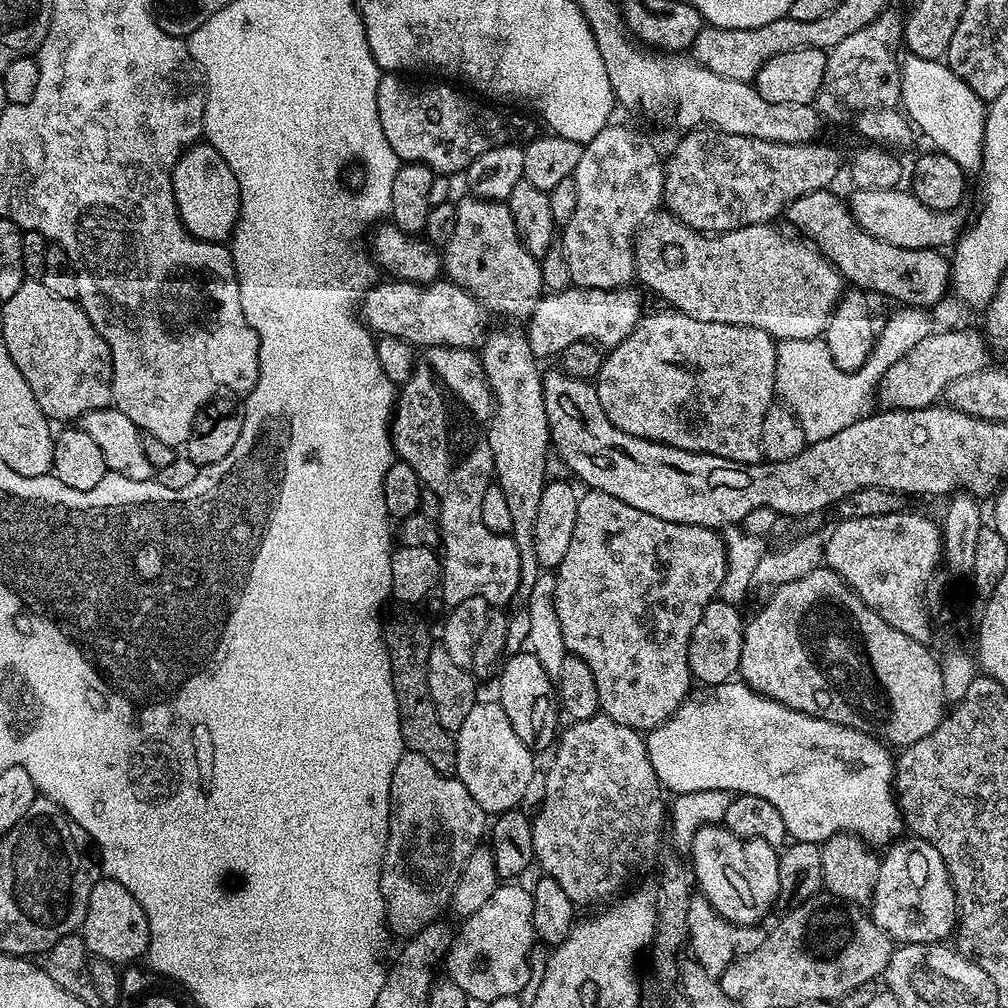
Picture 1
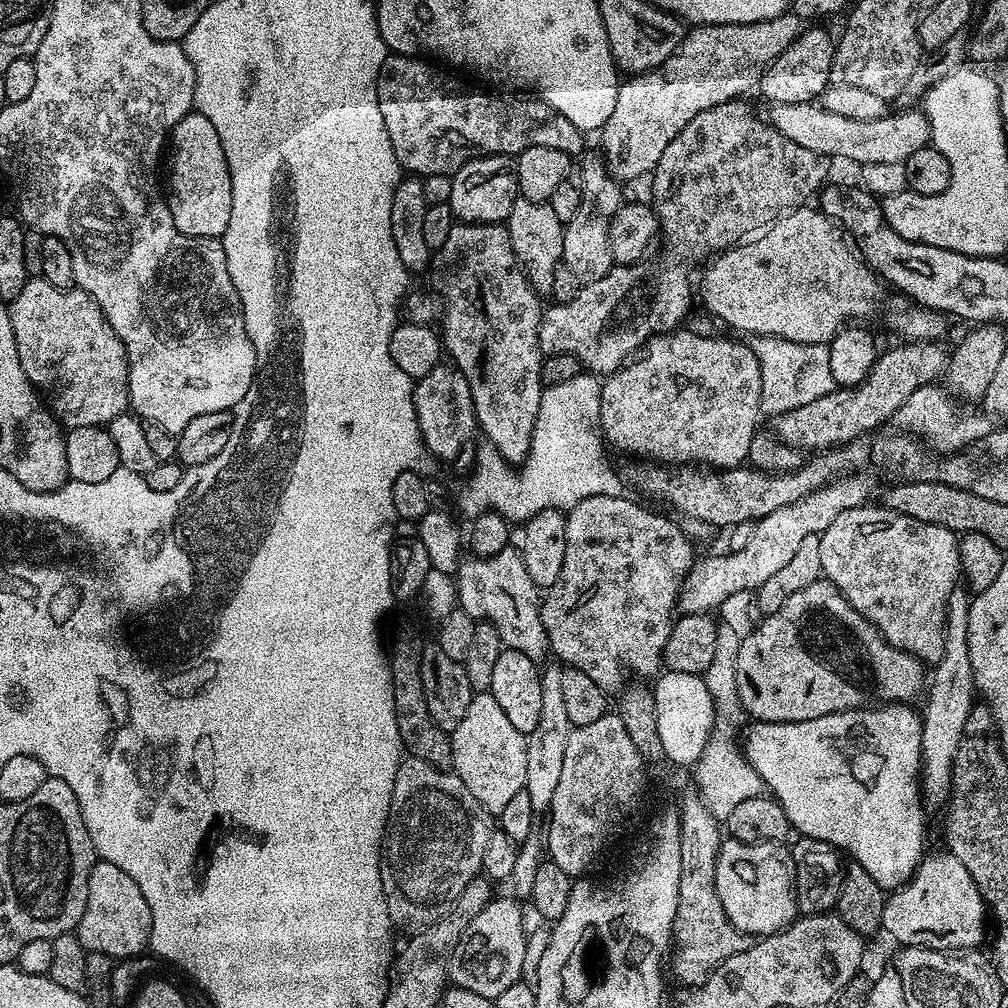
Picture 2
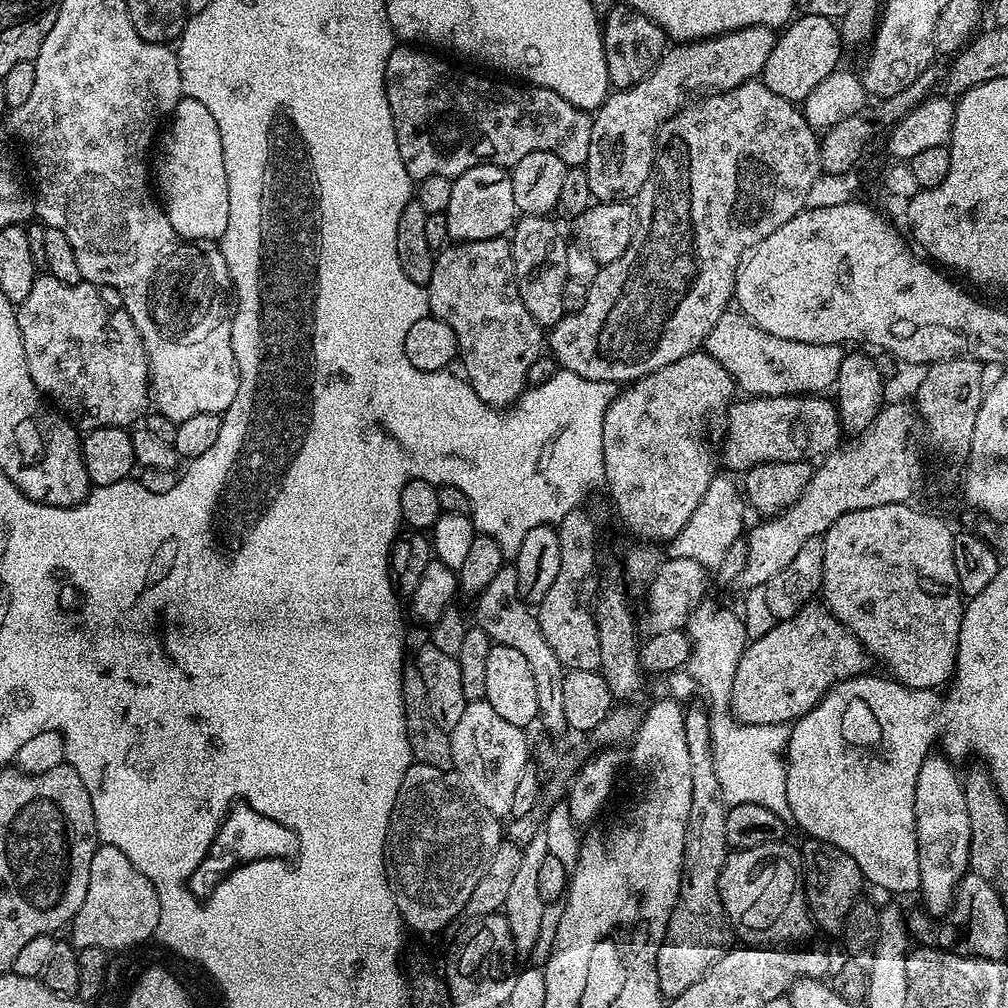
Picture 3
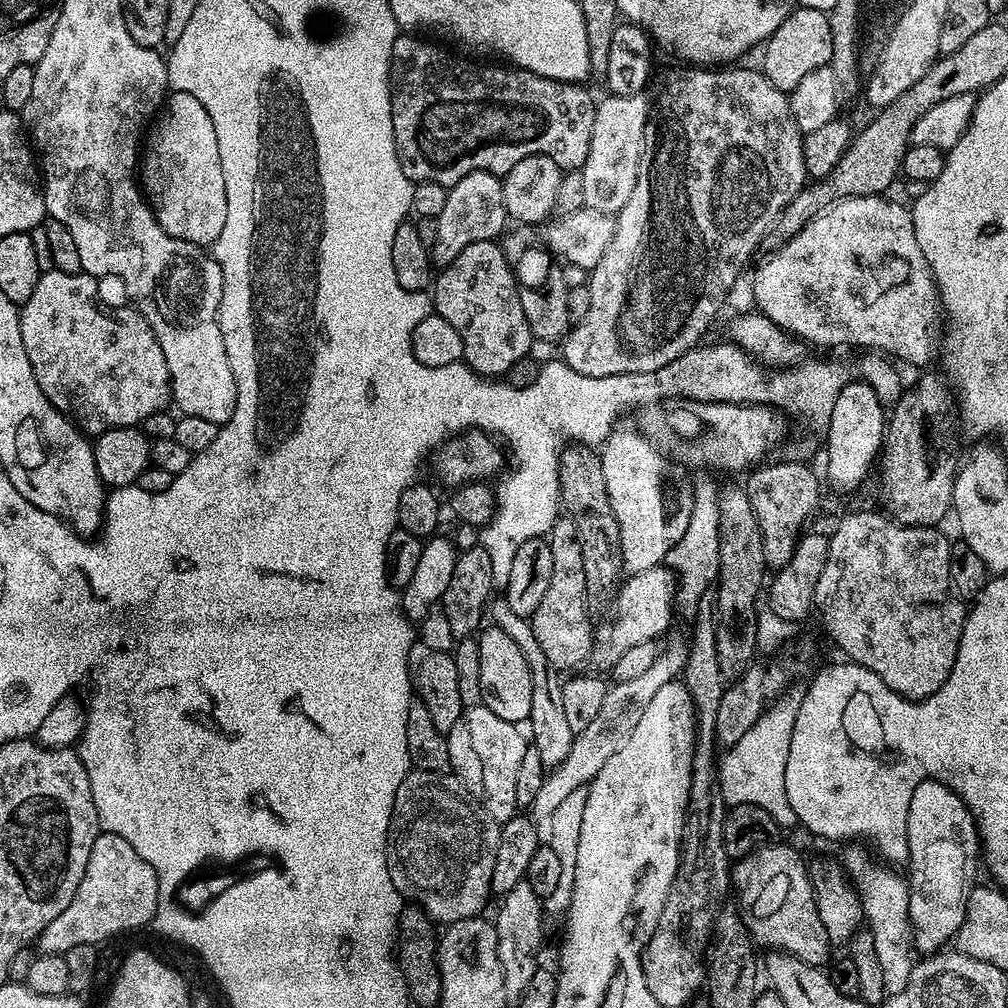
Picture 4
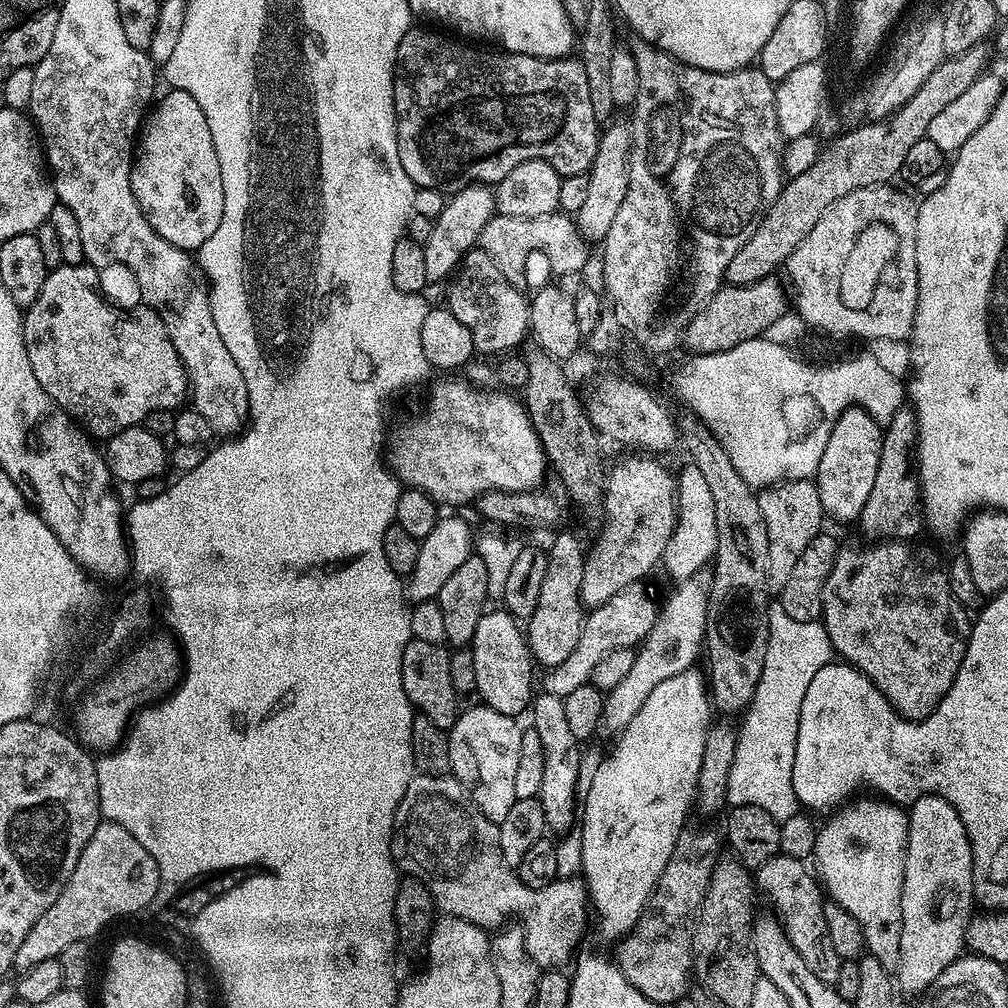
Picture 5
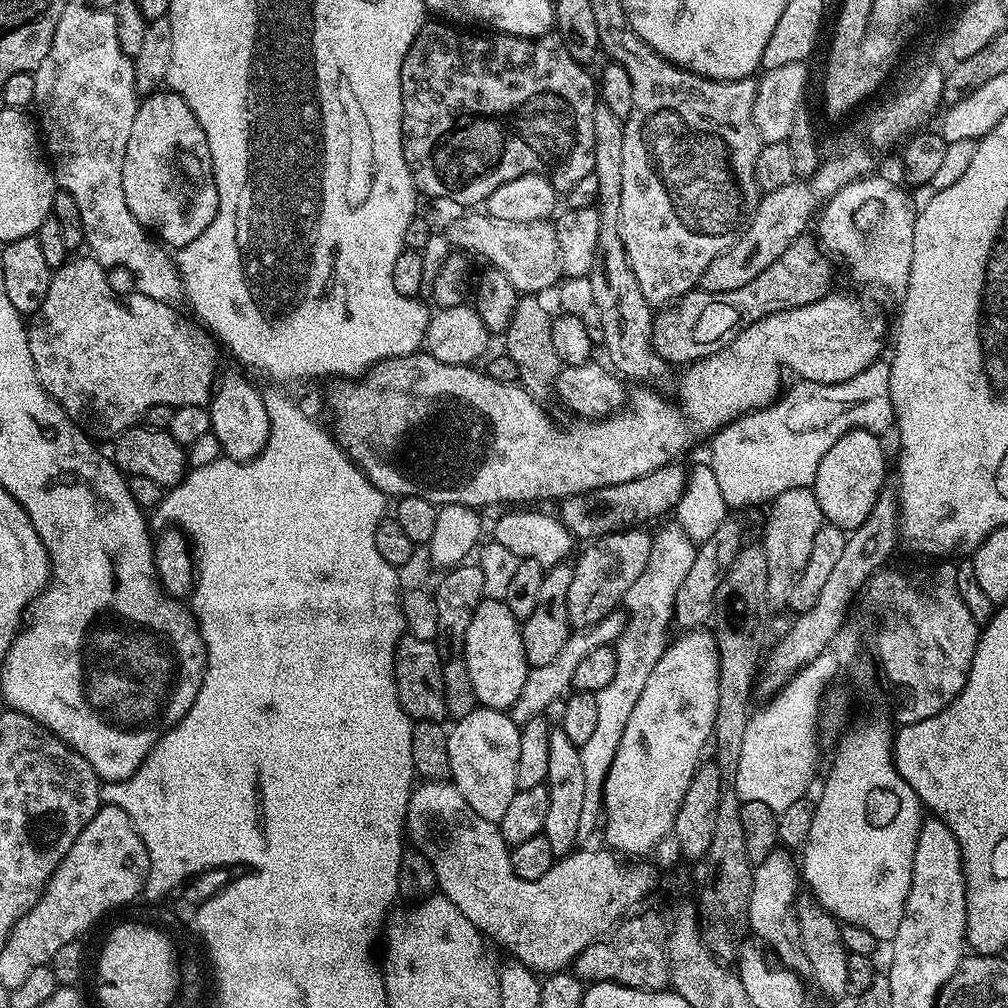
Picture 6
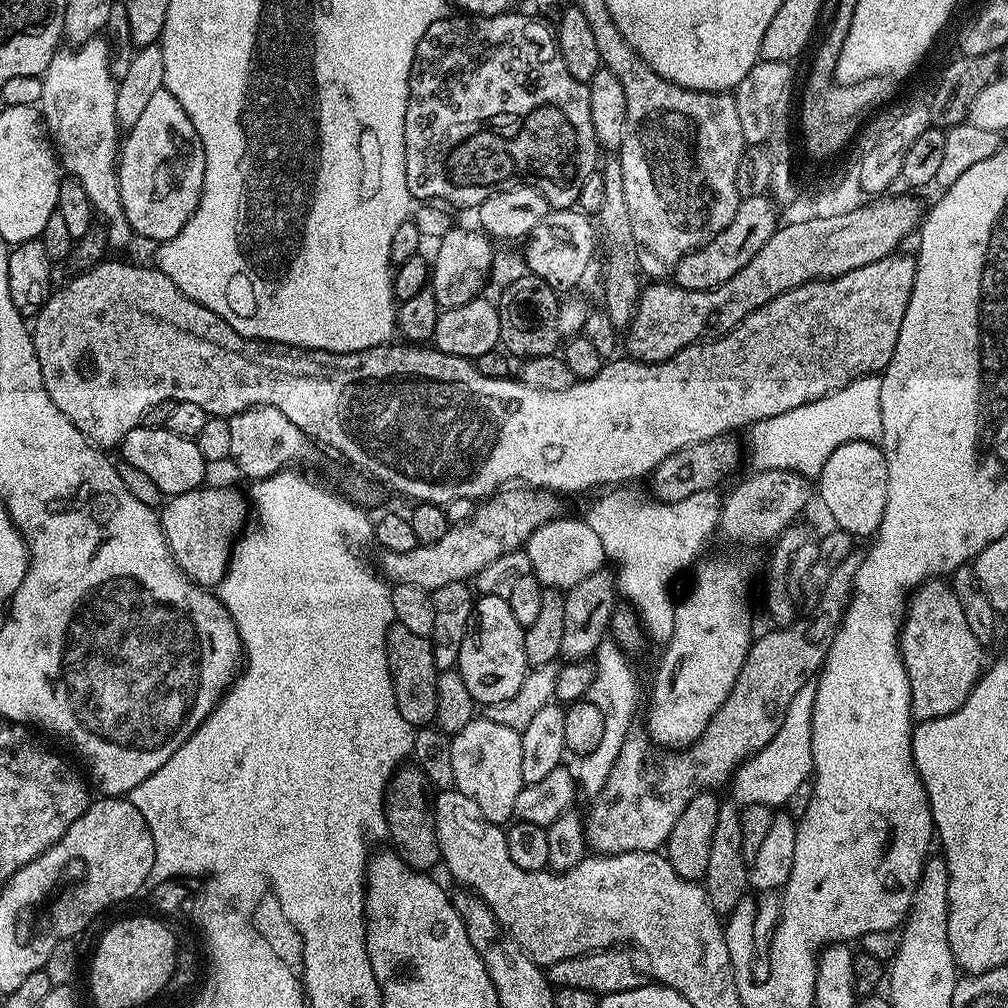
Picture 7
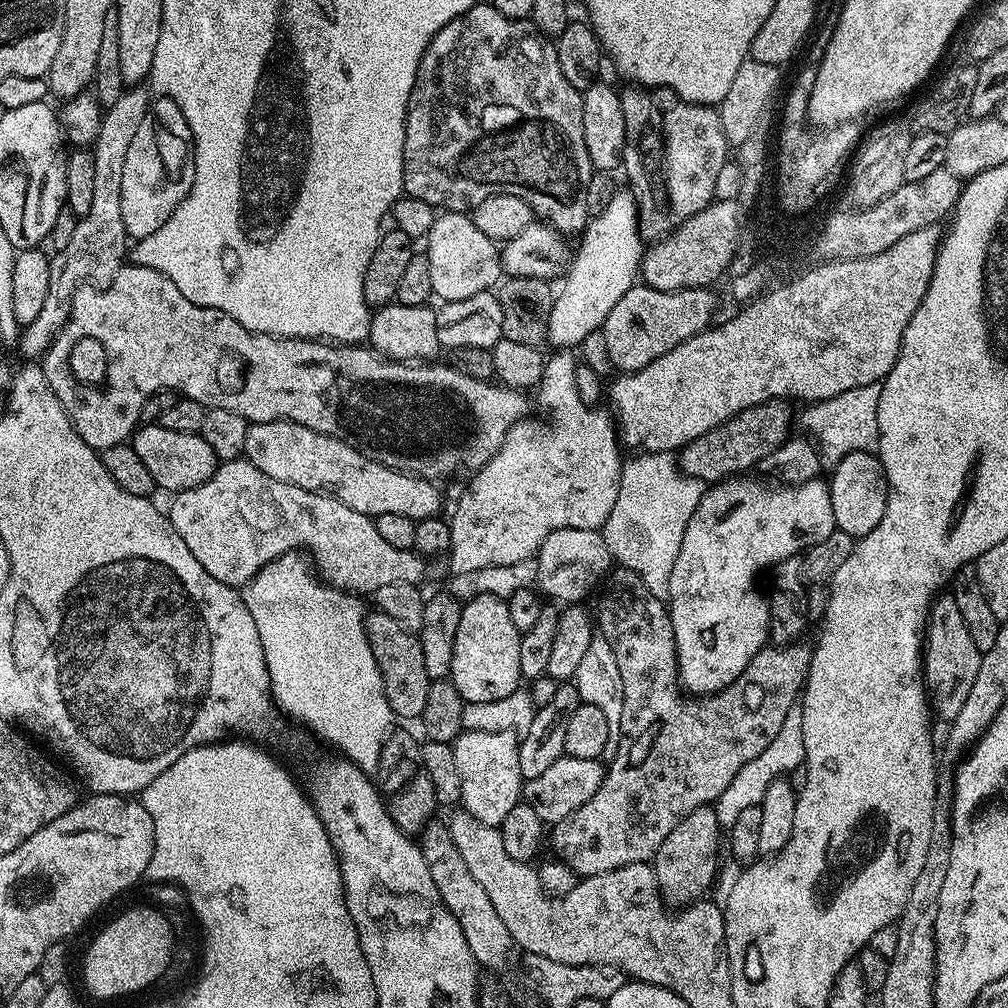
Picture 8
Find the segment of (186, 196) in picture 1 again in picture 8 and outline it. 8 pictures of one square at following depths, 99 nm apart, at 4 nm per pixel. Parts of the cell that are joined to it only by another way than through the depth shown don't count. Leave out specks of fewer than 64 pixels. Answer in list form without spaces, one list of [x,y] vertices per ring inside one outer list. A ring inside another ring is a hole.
[[[156,98],[149,103],[145,118],[138,130],[126,155],[126,166],[122,166],[122,218],[124,228],[133,241],[146,238],[174,214],[174,210],[184,200],[190,190],[194,178],[194,158],[192,157],[192,135],[190,126],[186,126],[186,118],[182,110],[172,100]]]

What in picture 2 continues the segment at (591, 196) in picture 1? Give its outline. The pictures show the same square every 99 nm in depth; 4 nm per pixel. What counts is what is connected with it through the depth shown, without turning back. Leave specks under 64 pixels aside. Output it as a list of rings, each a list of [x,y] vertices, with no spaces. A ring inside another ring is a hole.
[[[599,155],[583,157],[584,168],[580,172],[582,178],[582,203],[578,205],[578,214],[574,214],[574,218],[570,218],[570,222],[564,225],[564,256],[563,267],[574,270],[574,274],[578,274],[581,285],[590,282],[598,282],[598,278],[602,278],[614,266],[612,258],[612,250],[610,248],[610,238],[608,231],[610,230],[610,222],[618,214],[622,197],[620,197],[621,185],[608,175],[608,168],[604,165],[603,159]]]

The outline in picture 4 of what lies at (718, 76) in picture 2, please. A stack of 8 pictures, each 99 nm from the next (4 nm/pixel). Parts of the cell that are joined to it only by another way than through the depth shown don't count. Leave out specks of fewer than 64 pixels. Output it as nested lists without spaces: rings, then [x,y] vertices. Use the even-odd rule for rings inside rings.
[[[611,94],[605,95],[605,100],[602,99],[596,105],[596,117],[594,118],[594,134],[590,138],[590,154],[586,158],[582,169],[582,186],[586,190],[585,208],[593,208],[599,212],[607,212],[609,214],[618,214],[622,210],[622,206],[626,206],[626,202],[630,202],[630,194],[634,194],[634,186],[638,182],[638,178],[642,174],[642,161],[646,156],[646,129],[648,126],[648,117],[650,115],[650,100],[647,100],[647,95],[639,96],[614,96]]]

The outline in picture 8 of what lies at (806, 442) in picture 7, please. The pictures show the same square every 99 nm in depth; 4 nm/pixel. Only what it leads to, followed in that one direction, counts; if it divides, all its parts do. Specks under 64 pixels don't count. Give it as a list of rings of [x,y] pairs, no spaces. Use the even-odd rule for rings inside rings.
[[[871,384],[865,388],[846,390],[846,394],[838,394],[834,398],[823,402],[813,403],[804,413],[799,413],[798,424],[808,428],[807,435],[814,441],[819,449],[820,462],[824,466],[835,466],[846,458],[851,452],[876,452],[880,446],[880,435],[878,434],[878,398],[880,397],[880,384]]]

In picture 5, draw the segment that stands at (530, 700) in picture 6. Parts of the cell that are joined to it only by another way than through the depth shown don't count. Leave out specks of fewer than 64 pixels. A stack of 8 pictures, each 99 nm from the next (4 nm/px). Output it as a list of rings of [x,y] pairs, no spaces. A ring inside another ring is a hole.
[[[643,583],[626,586],[622,590],[618,590],[618,594],[606,598],[606,602],[602,602],[585,615],[578,646],[574,646],[574,650],[570,650],[570,656],[566,658],[566,662],[547,669],[543,673],[543,691],[555,696],[569,696],[571,692],[578,690],[578,686],[591,681],[594,668],[598,662],[602,662],[602,658],[614,650],[635,649],[641,641],[647,638],[651,628],[655,626],[658,600],[655,600],[644,587]]]

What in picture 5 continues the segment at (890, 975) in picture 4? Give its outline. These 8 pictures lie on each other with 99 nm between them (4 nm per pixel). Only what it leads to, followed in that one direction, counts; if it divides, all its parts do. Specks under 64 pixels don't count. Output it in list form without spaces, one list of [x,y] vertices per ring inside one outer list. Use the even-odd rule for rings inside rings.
[[[861,798],[853,799],[851,802],[845,803],[843,806],[835,809],[835,811],[825,819],[829,820],[826,821],[824,825],[823,823],[819,825],[816,834],[816,849],[814,853],[814,861],[816,860],[817,868],[815,868],[815,871],[818,873],[827,895],[831,897],[835,903],[839,904],[841,908],[844,908],[850,914],[854,914],[854,918],[862,926],[867,951],[880,959],[889,969],[896,970],[899,969],[900,966],[900,947],[902,946],[902,906],[900,903],[902,902],[902,882],[904,881],[906,846],[908,845],[908,814],[901,805],[893,804],[890,800],[885,800],[883,798],[872,798],[876,800],[860,799]]]

